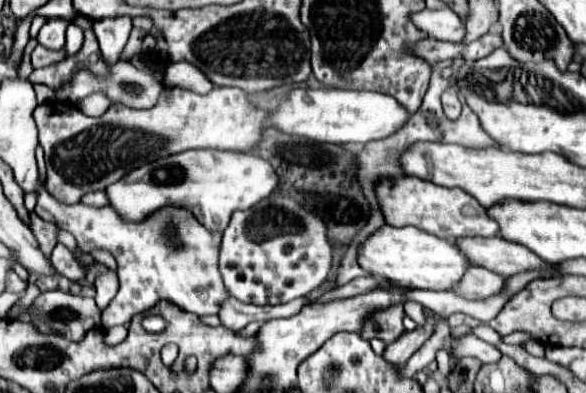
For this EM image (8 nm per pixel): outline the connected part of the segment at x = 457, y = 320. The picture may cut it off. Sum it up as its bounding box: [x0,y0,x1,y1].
[448,312,482,328]

